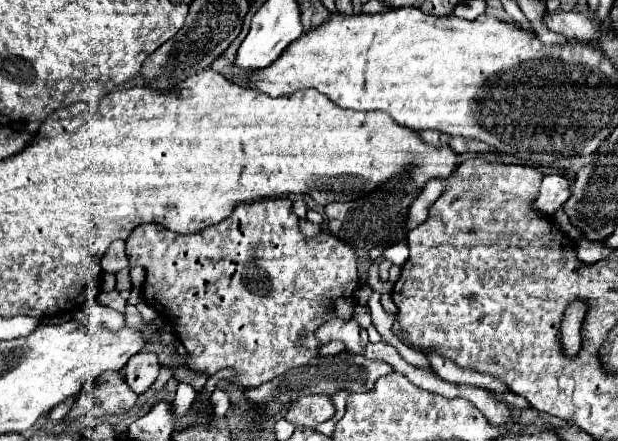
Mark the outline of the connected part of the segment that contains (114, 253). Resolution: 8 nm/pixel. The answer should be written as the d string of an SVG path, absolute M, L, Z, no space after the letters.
M115 241L107 249L107 255L103 255L103 259L101 259L101 267L107 273L117 273L117 271L129 267L129 259L125 255L125 241Z

